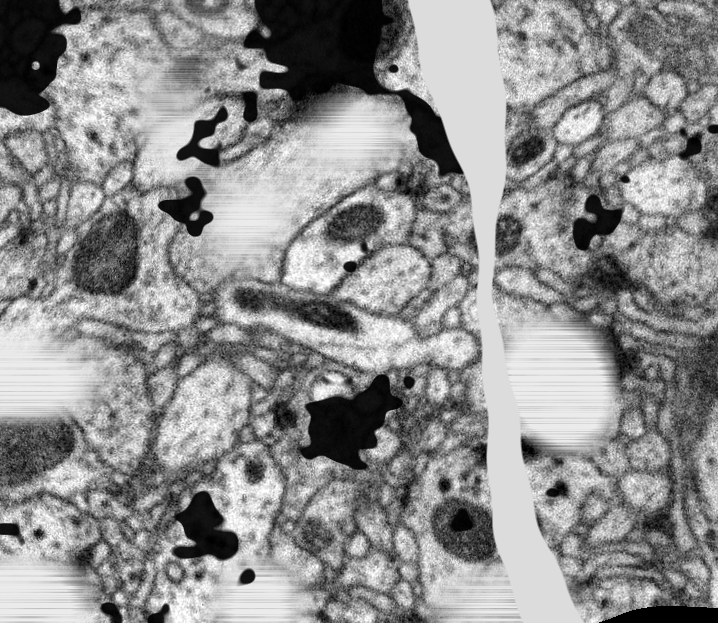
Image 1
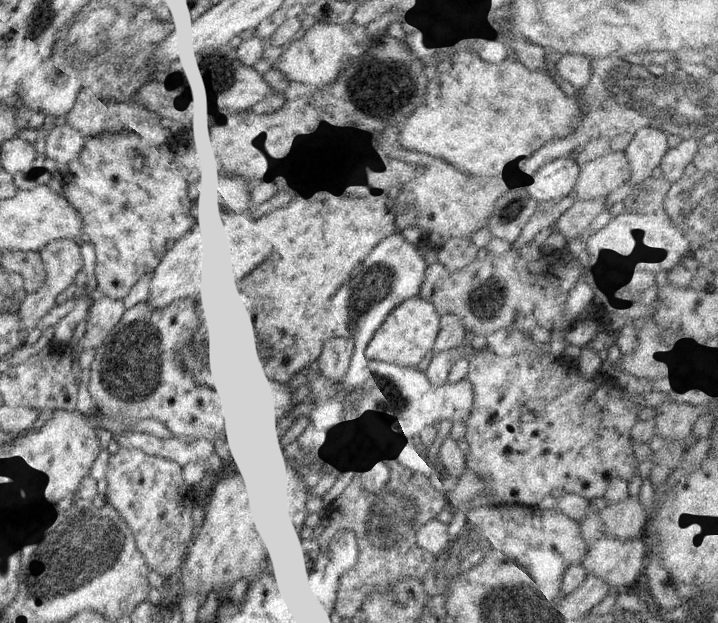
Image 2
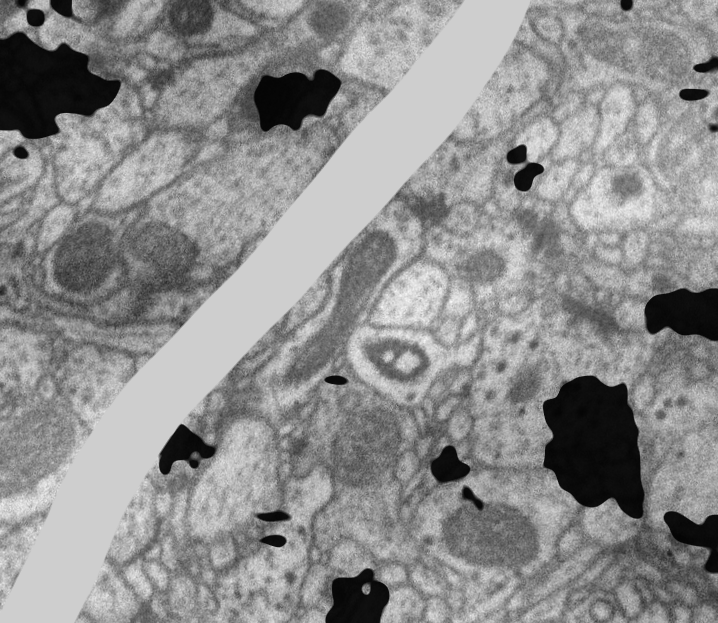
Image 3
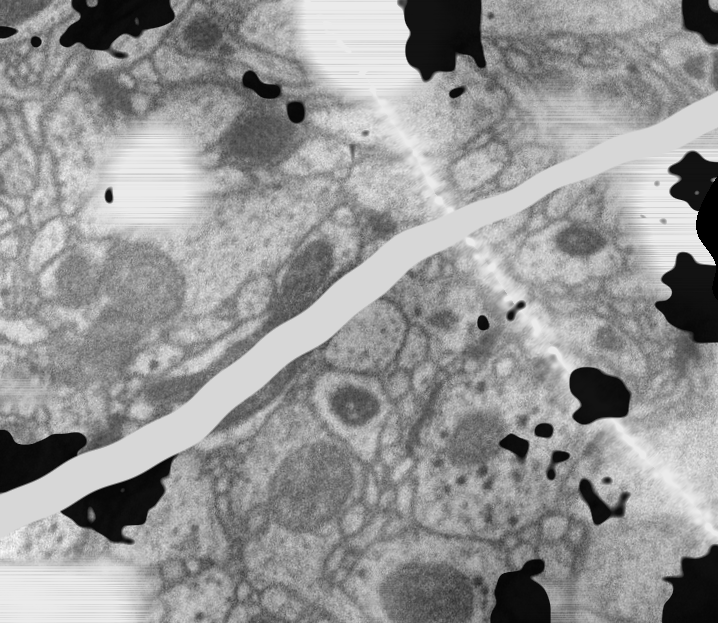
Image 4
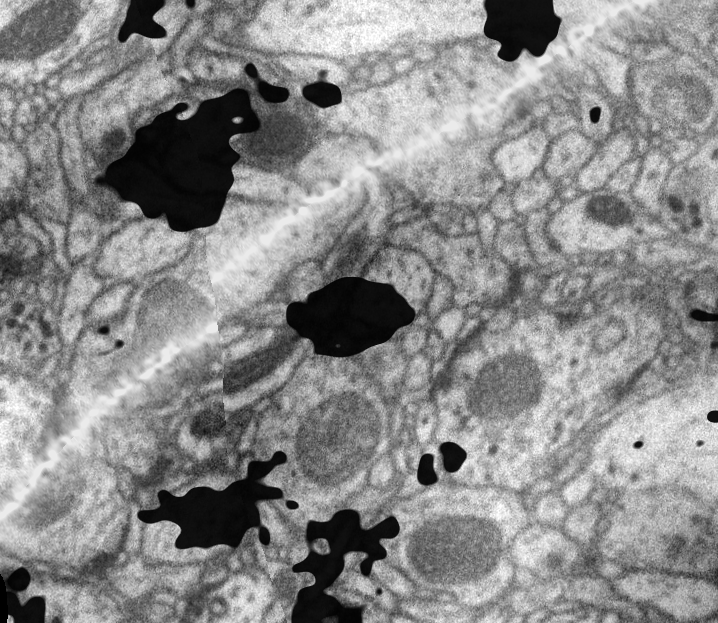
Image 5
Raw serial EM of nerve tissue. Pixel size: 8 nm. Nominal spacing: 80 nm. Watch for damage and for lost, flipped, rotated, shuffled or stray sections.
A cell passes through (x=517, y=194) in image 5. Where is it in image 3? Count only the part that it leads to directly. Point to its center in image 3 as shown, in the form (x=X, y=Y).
(x=554, y=184)

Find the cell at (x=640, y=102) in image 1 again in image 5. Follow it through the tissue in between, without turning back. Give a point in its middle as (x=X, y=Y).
(x=569, y=154)

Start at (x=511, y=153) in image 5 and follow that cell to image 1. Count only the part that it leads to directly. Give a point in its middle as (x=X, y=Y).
(x=579, y=124)

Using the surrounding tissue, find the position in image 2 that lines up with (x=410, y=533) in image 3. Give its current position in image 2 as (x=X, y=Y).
(x=440, y=609)

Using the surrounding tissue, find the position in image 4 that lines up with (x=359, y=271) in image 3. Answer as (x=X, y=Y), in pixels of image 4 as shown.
(x=299, y=275)

